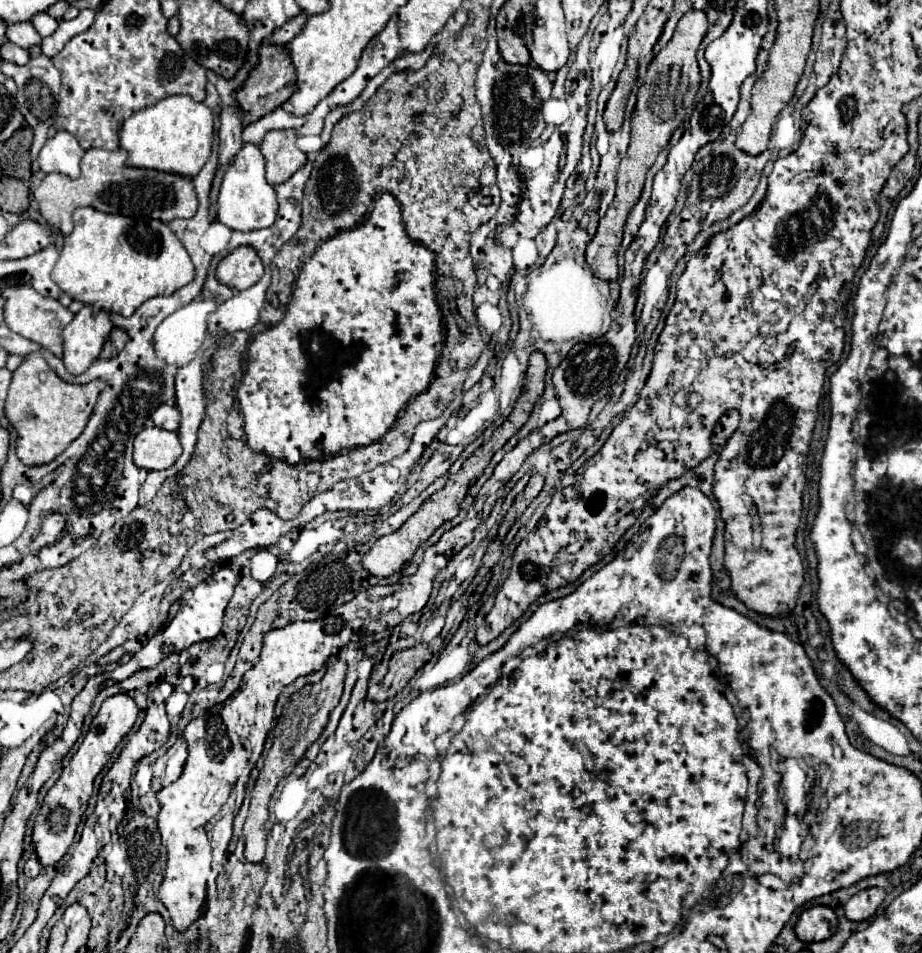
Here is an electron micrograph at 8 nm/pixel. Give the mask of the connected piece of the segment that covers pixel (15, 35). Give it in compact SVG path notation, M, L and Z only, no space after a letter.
M32 22L10 24L10 26L6 28L6 38L8 38L10 42L26 48L26 50L28 50L30 46L34 46L34 44L40 44L40 40L42 40L42 36L34 30Z

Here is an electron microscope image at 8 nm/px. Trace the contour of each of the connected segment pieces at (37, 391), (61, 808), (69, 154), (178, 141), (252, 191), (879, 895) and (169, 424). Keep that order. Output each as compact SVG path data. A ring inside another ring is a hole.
M40 352L28 354L12 374L4 406L6 418L18 434L16 456L26 466L42 466L52 462L68 448L72 440L76 440L76 436L80 436L102 388L102 380L92 380L82 386L68 384L50 370ZM40 372L44 374L44 378L40 378Z
M116 694L116 696L110 696L102 702L100 712L94 716L92 724L90 724L90 730L88 730L86 738L82 740L78 752L64 766L62 776L58 778L58 782L46 794L44 804L42 804L42 808L36 816L32 844L34 844L38 860L44 866L56 864L66 854L68 846L74 840L76 828L82 820L82 814L88 808L88 800L90 800L92 788L94 788L94 778L100 774L100 770L112 758L112 752L116 750L120 740L130 732L130 728L136 722L136 716L138 716L136 702L126 694Z
M56 132L54 138L48 138L44 148L40 150L38 162L40 170L50 174L50 172L60 172L70 178L80 176L80 160L84 156L82 146L70 132Z
M168 96L150 108L134 112L120 128L120 148L128 152L126 166L194 178L212 150L212 110L190 96Z
M244 144L242 150L228 164L220 194L218 194L218 222L238 232L252 232L274 224L278 212L278 200L274 188L264 178L264 156L258 146Z
M866 888L866 890L858 892L844 904L846 918L854 920L854 922L868 920L880 908L880 904L884 902L884 896L886 896L886 892L882 888Z
M162 404L160 408L156 408L156 412L152 414L152 422L164 430L172 430L176 432L180 426L180 412L176 406L166 406Z

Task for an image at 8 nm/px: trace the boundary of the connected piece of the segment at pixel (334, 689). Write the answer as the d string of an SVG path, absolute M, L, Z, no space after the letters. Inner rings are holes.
M336 660L332 666L328 666L324 678L316 684L306 686L304 690L294 692L288 702L284 704L282 716L278 718L278 724L274 728L274 742L272 748L268 750L268 756L264 760L264 768L252 788L252 802L250 802L250 814L246 818L244 824L244 858L248 862L262 862L264 858L264 848L266 848L266 822L268 822L268 802L272 792L276 790L278 782L282 778L286 778L294 766L302 760L304 752L308 750L308 746L318 740L318 736L322 734L322 730L328 724L328 714L332 708L336 708L340 696L342 696L342 688L344 688L344 676L346 676L346 662Z

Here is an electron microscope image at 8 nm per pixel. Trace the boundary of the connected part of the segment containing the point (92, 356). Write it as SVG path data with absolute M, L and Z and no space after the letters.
M84 306L62 332L62 360L66 364L66 370L74 376L82 374L98 358L112 328L114 326L106 310L94 312L92 306Z

